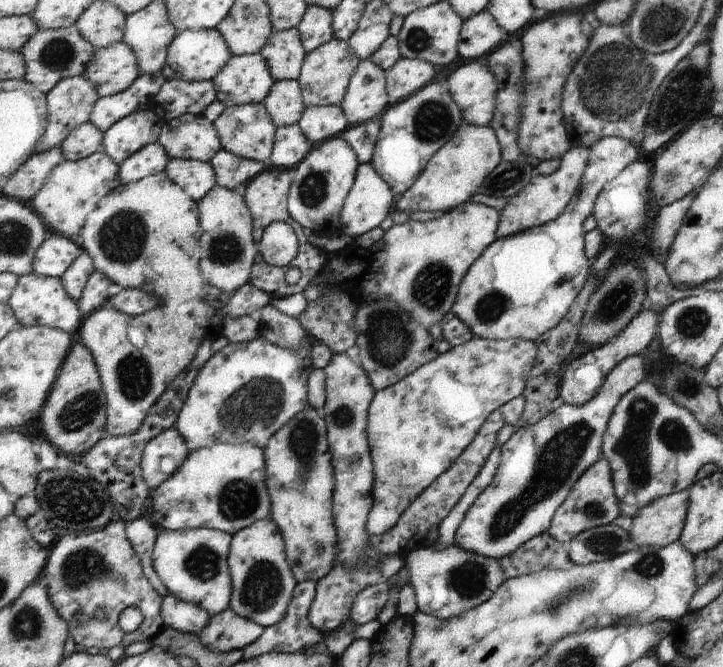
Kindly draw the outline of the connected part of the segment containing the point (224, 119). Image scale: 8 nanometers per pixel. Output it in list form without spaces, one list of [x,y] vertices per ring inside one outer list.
[[[263,103],[226,107],[214,124],[223,150],[255,162],[269,161],[277,127],[272,123]]]

